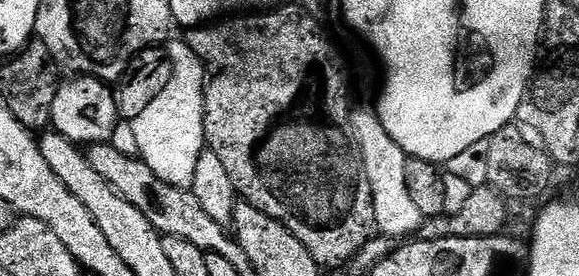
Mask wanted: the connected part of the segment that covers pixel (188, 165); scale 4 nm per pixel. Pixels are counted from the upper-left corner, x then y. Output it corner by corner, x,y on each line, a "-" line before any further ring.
171,39
165,45
172,62
172,78
164,90
133,120
136,130
138,156
164,182
177,188
190,188
195,177
196,164
206,148
204,114
206,113
206,89
208,87
202,59
186,45
185,39

